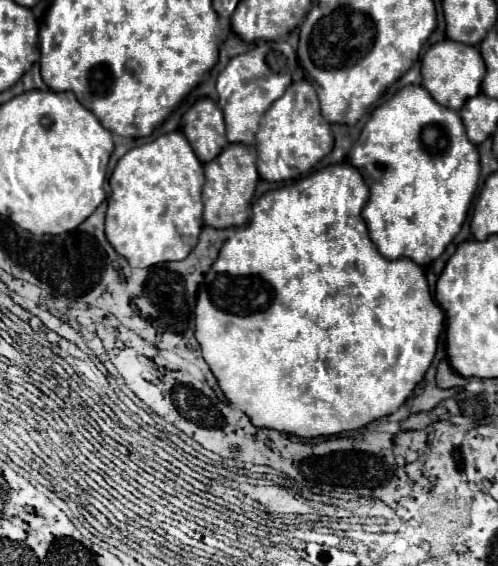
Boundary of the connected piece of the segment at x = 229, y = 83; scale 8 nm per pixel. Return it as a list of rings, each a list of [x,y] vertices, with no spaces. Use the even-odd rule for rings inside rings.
[[[259,42],[251,52],[231,58],[217,78],[219,108],[225,116],[229,142],[255,144],[255,134],[263,112],[273,104],[273,100],[281,98],[285,88],[291,84],[291,74],[297,66],[295,50],[287,42],[277,42],[275,48],[271,46],[273,44],[269,42]]]

